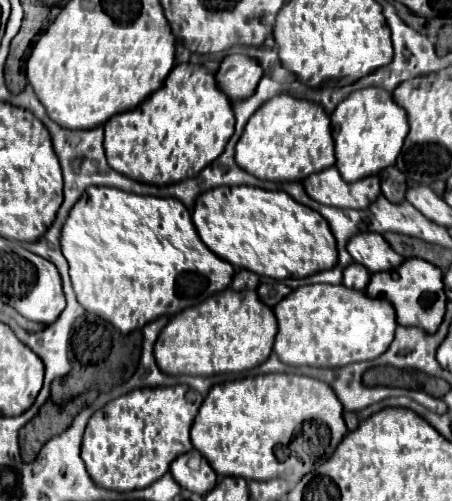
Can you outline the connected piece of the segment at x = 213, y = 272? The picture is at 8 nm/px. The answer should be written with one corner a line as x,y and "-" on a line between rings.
92,186
72,206
62,228
62,252
70,266
78,302
92,314
108,320
122,334
146,326
160,316
172,316
208,296
226,290
234,266
218,258
198,236
188,208
176,198
156,198
124,192
110,186

